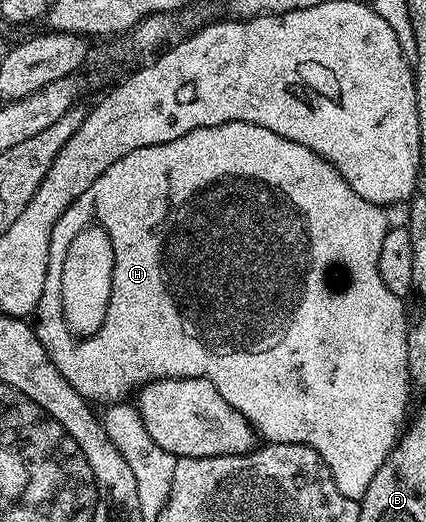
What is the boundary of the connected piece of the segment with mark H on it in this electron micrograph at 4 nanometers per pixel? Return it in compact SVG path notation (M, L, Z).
M226 122L222 126L198 128L182 134L180 138L174 138L174 142L166 142L158 146L146 146L145 148L134 150L130 154L126 154L122 159L114 161L110 166L110 170L106 170L103 177L96 181L96 185L98 186L96 192L96 212L100 212L100 216L104 216L104 230L109 235L110 242L113 244L113 286L110 290L108 309L104 314L103 323L99 326L104 331L104 346L100 344L100 340L94 339L94 346L84 348L84 339L82 338L82 346L80 348L72 348L73 333L67 330L67 326L63 320L63 304L60 301L60 273L63 270L64 252L67 250L71 240L79 234L78 224L74 224L74 222L79 222L83 228L102 228L102 218L92 216L92 214L88 216L88 208L73 208L70 205L70 209L72 209L70 214L74 214L74 216L68 216L62 224L56 224L54 226L52 237L50 238L50 262L48 263L46 290L42 294L42 298L38 302L34 313L36 333L44 343L46 354L52 359L54 366L62 374L62 378L72 380L74 376L72 372L88 372L88 374L94 374L97 368L110 365L106 360L106 354L104 352L112 352L112 348L124 348L124 352L116 352L116 356L124 356L124 360L132 360L132 356L136 356L136 360L144 360L144 368L148 368L148 372L181 372L182 378L206 378L216 387L218 394L222 394L222 398L226 402L230 402L230 406L234 406L234 410L238 410L247 418L249 424L252 425L253 429L265 441L279 442L281 444L309 444L323 458L324 465L330 470L330 474L334 478L338 490L342 490L342 494L346 498L358 502L364 497L370 478L374 478L376 470L383 466L384 461L388 458L388 453L392 451L398 439L396 427L399 426L400 419L404 416L404 406L408 402L408 384L410 385L408 363L406 362L406 350L408 349L406 346L406 330L408 329L408 320L404 316L404 300L399 296L395 296L393 292L385 292L382 274L378 274L378 250L382 250L382 238L386 238L390 227L388 216L384 213L387 211L381 205L366 202L361 196L354 194L354 190L350 190L348 183L340 177L336 167L329 160L323 160L321 156L314 154L314 150L310 150L301 144L290 142L290 138L282 138L280 134L274 134L274 130L266 130L262 126L247 124L246 122Z

